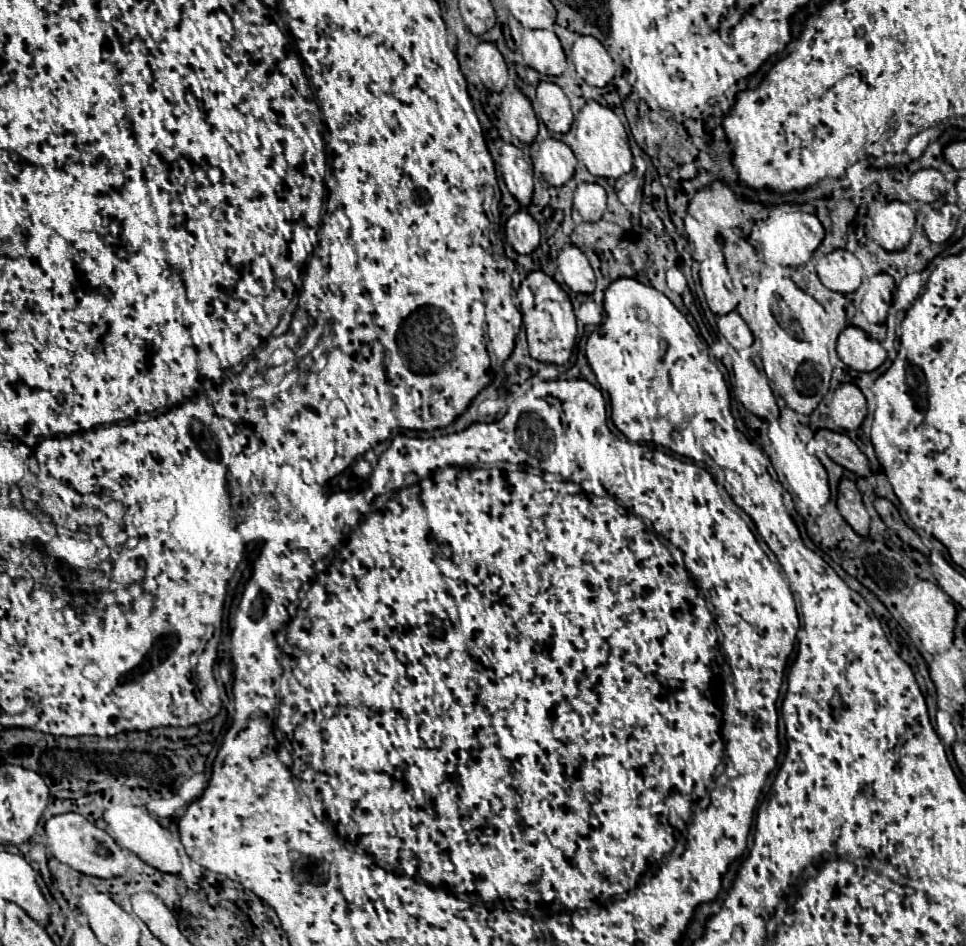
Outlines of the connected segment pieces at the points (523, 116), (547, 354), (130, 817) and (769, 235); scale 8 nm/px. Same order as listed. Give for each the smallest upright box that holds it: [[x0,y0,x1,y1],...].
[[502,89,538,143],[518,271,577,365],[104,805,180,873],[760,211,824,267]]

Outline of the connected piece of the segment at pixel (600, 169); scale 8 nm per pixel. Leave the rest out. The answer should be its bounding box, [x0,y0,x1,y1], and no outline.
[576,103,632,179]

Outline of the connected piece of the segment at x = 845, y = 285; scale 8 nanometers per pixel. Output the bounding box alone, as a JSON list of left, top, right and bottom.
[818,249,862,293]

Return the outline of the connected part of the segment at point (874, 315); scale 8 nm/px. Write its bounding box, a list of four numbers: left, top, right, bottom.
[860,273,896,323]

